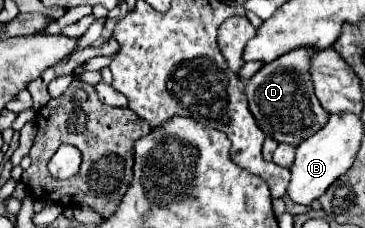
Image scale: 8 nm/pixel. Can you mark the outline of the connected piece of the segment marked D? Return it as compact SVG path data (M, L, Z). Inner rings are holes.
M301 48L291 50L289 54L279 56L277 60L263 64L245 84L249 110L255 114L255 120L259 128L271 136L275 142L297 146L299 142L313 136L317 130L321 130L329 118L329 114L317 104L317 96L311 82L311 56L317 52L317 48Z

